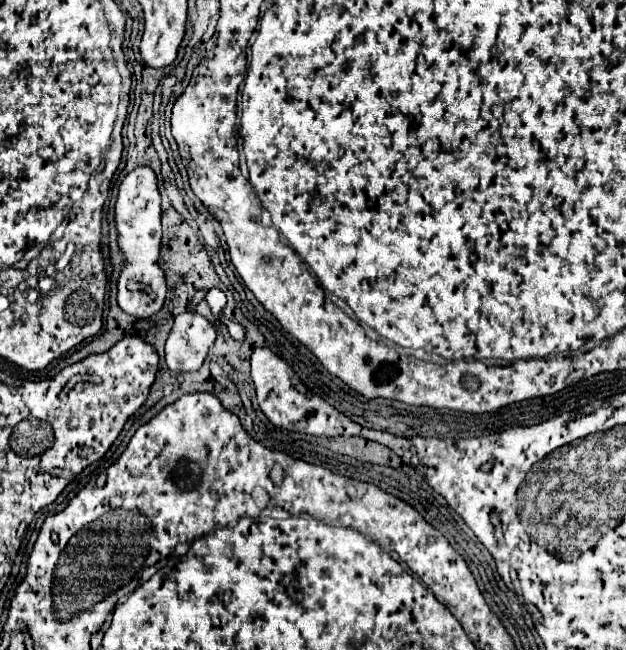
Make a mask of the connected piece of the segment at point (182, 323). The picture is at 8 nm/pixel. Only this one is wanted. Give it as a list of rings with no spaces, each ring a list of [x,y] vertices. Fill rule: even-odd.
[[[180,314],[166,340],[166,364],[178,374],[194,372],[202,366],[204,356],[216,340],[216,328],[200,314]]]

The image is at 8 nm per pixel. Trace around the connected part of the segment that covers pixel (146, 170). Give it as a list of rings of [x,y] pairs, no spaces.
[[[136,166],[132,172],[128,172],[128,176],[124,176],[118,192],[114,222],[118,230],[118,248],[124,258],[118,278],[118,306],[138,319],[150,318],[162,309],[168,294],[166,274],[158,264],[162,250],[160,192],[158,178],[150,166]]]

